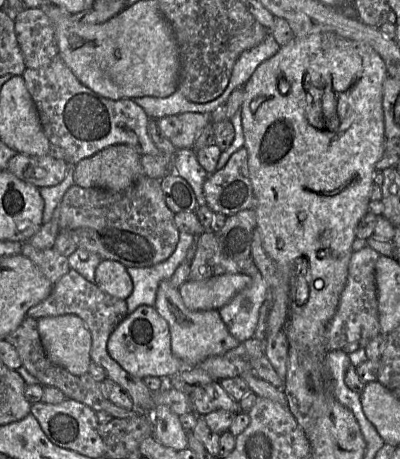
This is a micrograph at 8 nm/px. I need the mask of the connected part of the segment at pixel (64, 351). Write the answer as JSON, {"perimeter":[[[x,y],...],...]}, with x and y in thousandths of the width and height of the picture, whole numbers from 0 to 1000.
{"perimeter":[[[163,684],[95,695],[95,721],[123,784],[188,819],[223,806],[228,784],[228,725],[210,699]]]}

